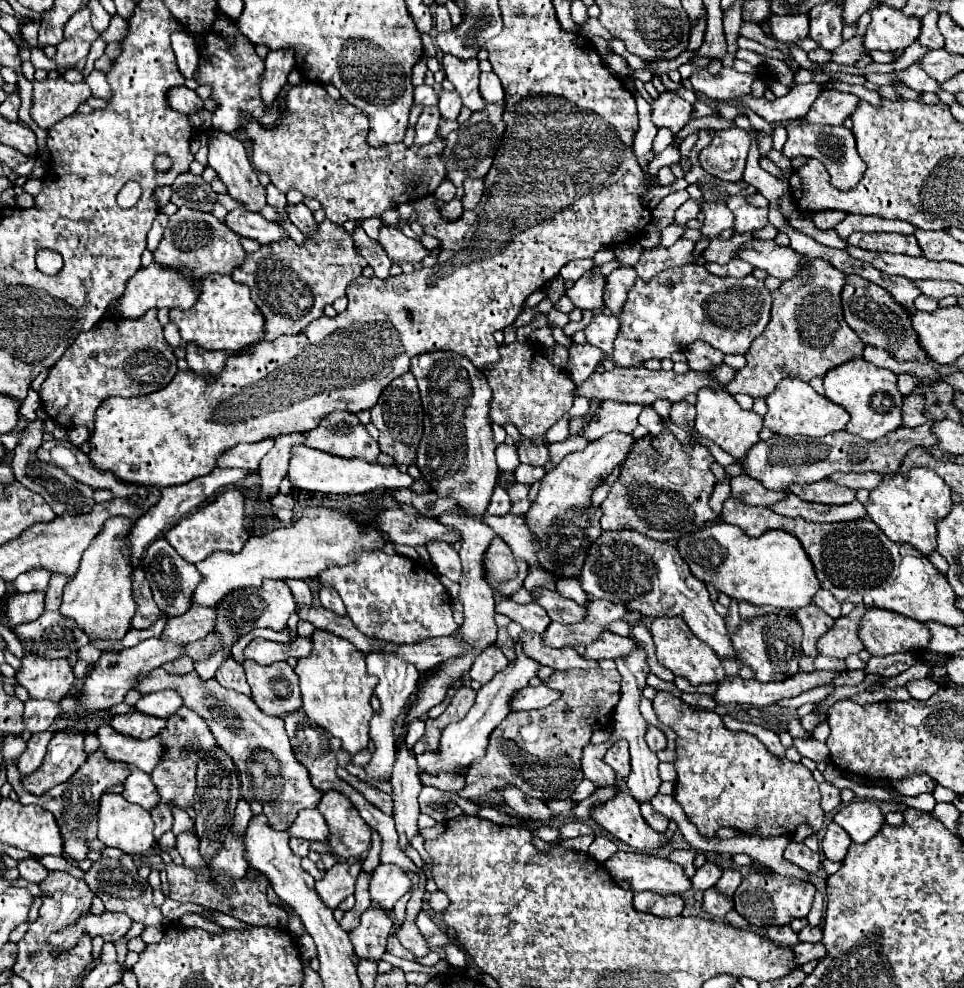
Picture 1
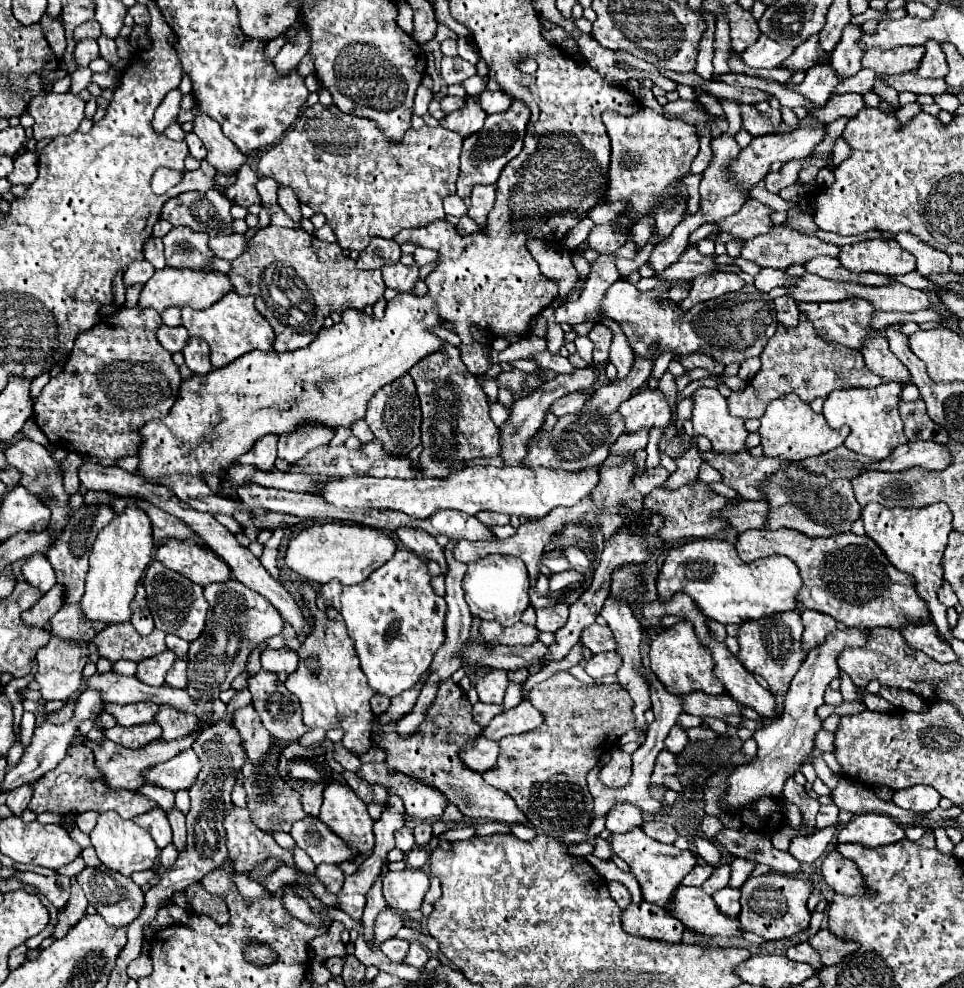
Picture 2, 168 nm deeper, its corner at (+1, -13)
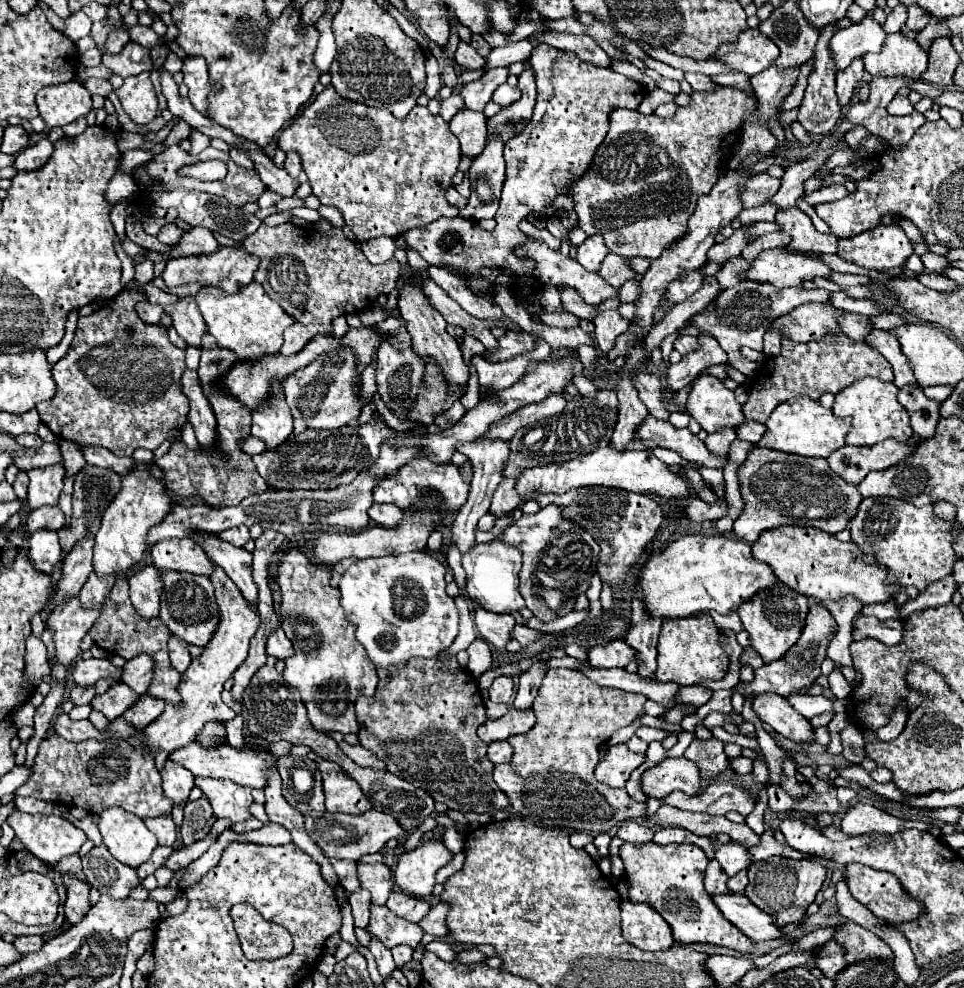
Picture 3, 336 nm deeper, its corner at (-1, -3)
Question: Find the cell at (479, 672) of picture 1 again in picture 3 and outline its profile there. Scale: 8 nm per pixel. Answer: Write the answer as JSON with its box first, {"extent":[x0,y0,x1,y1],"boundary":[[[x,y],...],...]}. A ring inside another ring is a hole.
{"extent":[488,677,514,703],"boundary":[[[498,677],[492,687],[488,689],[490,701],[494,703],[510,703],[514,695],[514,679],[512,677]]]}

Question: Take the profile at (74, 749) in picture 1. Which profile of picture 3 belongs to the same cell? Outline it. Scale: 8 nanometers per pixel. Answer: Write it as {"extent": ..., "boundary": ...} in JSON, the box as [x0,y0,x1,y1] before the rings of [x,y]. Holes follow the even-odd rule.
{"extent":[16,717,174,819],"boundary":[[[118,717],[108,725],[108,739],[70,743],[54,733],[46,737],[40,747],[24,787],[16,789],[16,795],[30,795],[40,801],[50,801],[58,805],[82,807],[88,813],[100,815],[106,807],[122,807],[140,819],[170,815],[174,803],[164,797],[160,787],[160,773],[154,765],[154,757],[146,745],[132,747],[130,737],[140,731],[132,727],[126,719]]]}

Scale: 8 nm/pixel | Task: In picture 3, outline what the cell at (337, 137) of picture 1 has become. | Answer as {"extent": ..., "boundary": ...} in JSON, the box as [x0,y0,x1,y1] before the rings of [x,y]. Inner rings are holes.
{"extent":[278,85,460,241],"boundary":[[[332,85],[324,87],[324,91],[320,95],[316,95],[308,105],[306,109],[280,133],[278,137],[278,147],[286,153],[290,151],[296,151],[302,155],[302,167],[308,175],[308,181],[312,185],[312,193],[320,199],[322,205],[332,205],[332,207],[338,207],[342,213],[344,213],[344,219],[346,219],[346,225],[354,231],[356,239],[358,241],[368,241],[372,237],[398,237],[400,233],[408,231],[408,229],[414,229],[414,227],[422,227],[422,221],[436,221],[440,217],[458,217],[458,209],[452,207],[446,199],[444,199],[444,193],[448,187],[452,187],[452,177],[456,175],[458,171],[458,163],[460,163],[460,143],[458,139],[452,135],[448,123],[444,123],[444,119],[440,115],[432,115],[428,111],[428,107],[420,107],[416,105],[408,117],[404,119],[396,119],[388,109],[372,109],[368,105],[360,105],[360,103],[354,103],[354,101],[348,101],[344,97],[340,97],[336,93],[336,89]]]}

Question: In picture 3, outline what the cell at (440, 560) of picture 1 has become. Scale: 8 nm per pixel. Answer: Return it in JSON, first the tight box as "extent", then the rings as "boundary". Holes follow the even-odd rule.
{"extent":[368,503,404,527],"boundary":[[[374,503],[370,507],[370,513],[368,515],[370,515],[370,519],[374,523],[378,523],[382,527],[394,527],[396,523],[400,523],[404,511],[398,509],[396,505],[378,505],[378,503]]]}

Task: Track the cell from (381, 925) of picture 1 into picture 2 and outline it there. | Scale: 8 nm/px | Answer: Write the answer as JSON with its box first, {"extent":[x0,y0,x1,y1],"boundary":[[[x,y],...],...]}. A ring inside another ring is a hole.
{"extent":[370,909,402,951],"boundary":[[[386,909],[384,913],[380,913],[374,921],[374,941],[370,945],[372,951],[380,949],[380,945],[388,939],[392,939],[396,935],[396,931],[402,927],[402,915],[394,913],[392,909]]]}

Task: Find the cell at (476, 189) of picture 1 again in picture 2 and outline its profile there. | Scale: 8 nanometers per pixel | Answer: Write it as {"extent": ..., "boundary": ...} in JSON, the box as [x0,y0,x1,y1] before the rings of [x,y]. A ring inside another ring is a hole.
{"extent":[468,185,496,225],"boundary":[[[474,185],[472,189],[472,207],[468,209],[468,217],[472,217],[478,225],[486,223],[486,217],[494,205],[494,189],[496,185]]]}

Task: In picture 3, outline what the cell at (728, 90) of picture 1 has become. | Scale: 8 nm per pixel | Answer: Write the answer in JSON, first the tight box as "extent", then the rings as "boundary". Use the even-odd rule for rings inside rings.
{"extent":[636,89,674,115],"boundary":[[[654,89],[654,91],[650,91],[650,93],[644,97],[644,101],[638,105],[636,111],[642,113],[642,115],[650,115],[658,105],[662,105],[662,103],[670,103],[672,99],[674,99],[674,95],[662,91],[662,89]]]}

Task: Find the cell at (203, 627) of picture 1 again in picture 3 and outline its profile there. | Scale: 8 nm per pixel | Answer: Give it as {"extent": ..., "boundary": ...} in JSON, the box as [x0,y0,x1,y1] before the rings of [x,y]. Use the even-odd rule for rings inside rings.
{"extent":[122,655,152,693],"boundary":[[[138,655],[132,661],[126,661],[122,667],[122,683],[126,683],[136,693],[146,693],[148,683],[152,681],[152,659],[148,655]]]}

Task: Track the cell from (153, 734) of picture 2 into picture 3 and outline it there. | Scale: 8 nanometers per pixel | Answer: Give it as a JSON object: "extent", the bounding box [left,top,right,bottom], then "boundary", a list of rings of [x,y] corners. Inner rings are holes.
{"extent":[122,693,164,729],"boundary":[[[144,693],[130,709],[124,711],[122,717],[128,719],[128,723],[132,723],[136,729],[144,729],[160,715],[160,711],[164,711],[164,705],[164,699],[156,699],[150,693]]]}

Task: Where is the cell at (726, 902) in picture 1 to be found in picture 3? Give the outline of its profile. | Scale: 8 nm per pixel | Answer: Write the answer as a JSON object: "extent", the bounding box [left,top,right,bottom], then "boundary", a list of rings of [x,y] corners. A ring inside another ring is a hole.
{"extent":[728,871,748,893],"boundary":[[[740,871],[734,877],[730,877],[728,879],[728,889],[734,891],[734,893],[742,893],[746,889],[746,885],[748,885],[748,875],[746,873],[748,871]]]}

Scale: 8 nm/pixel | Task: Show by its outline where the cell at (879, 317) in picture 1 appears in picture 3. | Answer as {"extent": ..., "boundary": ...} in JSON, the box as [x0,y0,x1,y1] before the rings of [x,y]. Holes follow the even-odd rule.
{"extent":[772,303,840,343],"boundary":[[[802,303],[788,315],[782,315],[772,321],[772,329],[780,331],[782,339],[794,343],[808,343],[820,339],[828,331],[840,331],[836,323],[838,309],[832,303]]]}

